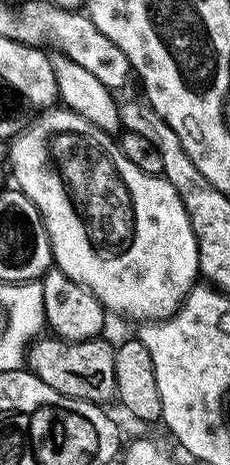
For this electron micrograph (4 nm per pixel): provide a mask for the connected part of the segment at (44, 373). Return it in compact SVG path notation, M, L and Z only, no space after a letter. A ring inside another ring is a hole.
M97 339L94 341L52 341L39 340L30 351L30 363L36 376L42 379L54 391L78 401L93 401L95 405L107 406L107 401L115 402L116 380L114 379L113 342Z

